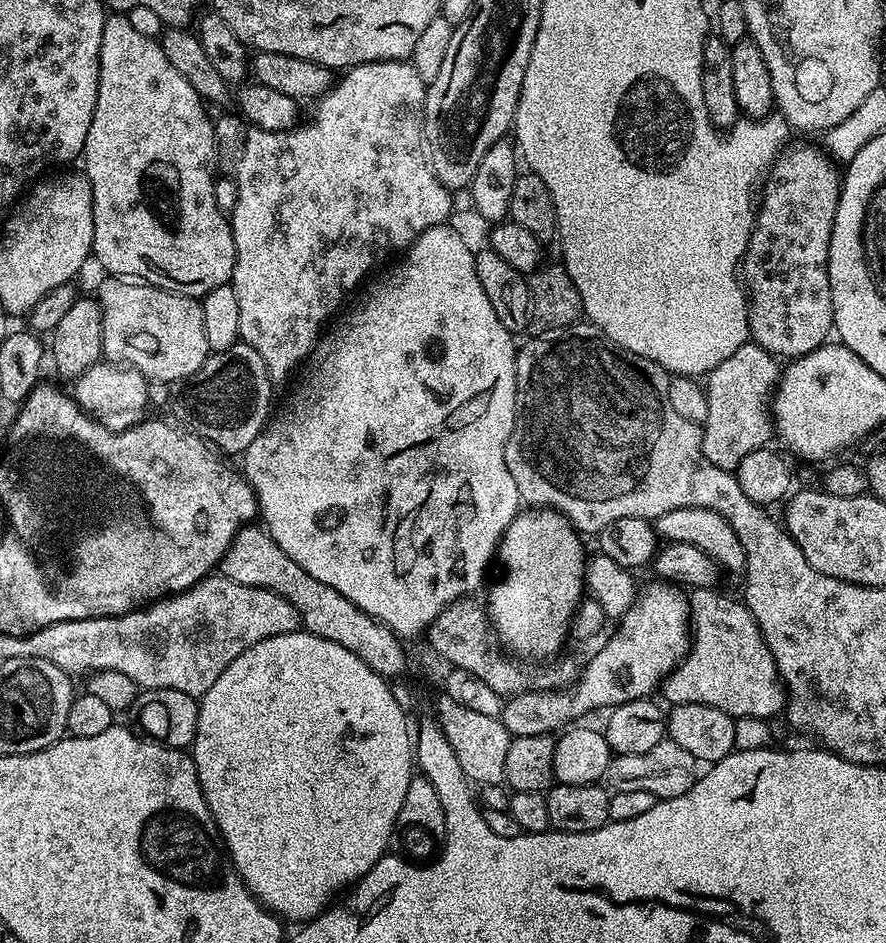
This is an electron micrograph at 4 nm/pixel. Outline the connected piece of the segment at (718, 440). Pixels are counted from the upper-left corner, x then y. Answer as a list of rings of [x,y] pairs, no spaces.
[[[751,342],[743,344],[726,362],[706,377],[708,409],[702,425],[702,448],[706,458],[722,470],[732,472],[753,450],[765,447],[774,436],[774,420],[770,415],[770,397],[780,382],[782,368],[777,357]]]

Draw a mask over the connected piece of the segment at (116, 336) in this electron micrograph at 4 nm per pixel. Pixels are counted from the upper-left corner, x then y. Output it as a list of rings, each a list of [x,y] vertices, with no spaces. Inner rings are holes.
[[[109,275],[100,284],[103,359],[137,368],[149,381],[185,380],[210,355],[206,329],[202,327],[202,306],[195,296],[168,292],[153,284]]]

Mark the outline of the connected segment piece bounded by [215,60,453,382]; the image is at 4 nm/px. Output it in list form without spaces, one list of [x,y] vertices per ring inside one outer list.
[[[379,60],[349,68],[341,76],[344,77],[341,80],[339,77],[332,87],[315,101],[316,109],[313,110],[312,117],[308,121],[305,119],[303,122],[297,123],[294,128],[287,128],[285,132],[262,130],[236,114],[224,116],[221,120],[215,121],[216,155],[219,167],[223,171],[225,168],[232,175],[233,182],[236,183],[236,205],[233,206],[232,212],[230,208],[236,265],[230,283],[234,294],[238,294],[240,340],[254,350],[258,350],[258,354],[262,354],[262,362],[266,362],[268,377],[273,382],[286,379],[296,367],[299,369],[307,361],[308,357],[312,355],[316,341],[325,331],[326,325],[341,311],[340,303],[360,283],[362,283],[361,285],[365,283],[364,275],[375,264],[382,263],[387,256],[392,256],[395,252],[403,253],[411,248],[414,241],[427,228],[445,223],[453,215],[452,193],[442,186],[442,182],[438,182],[438,178],[432,173],[432,165],[429,164],[426,155],[426,145],[422,135],[426,80],[420,77],[419,70],[408,60]]]

